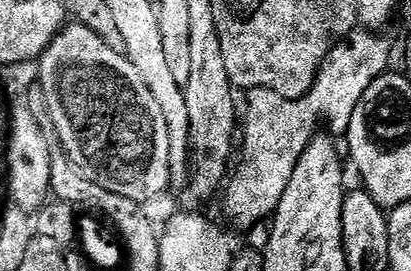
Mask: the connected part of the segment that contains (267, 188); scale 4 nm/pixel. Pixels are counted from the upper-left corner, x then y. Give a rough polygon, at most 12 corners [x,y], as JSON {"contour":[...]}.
{"contour":[[371,30],[336,44],[301,98],[246,93],[223,212],[270,221],[326,116],[351,119],[388,71]]}

